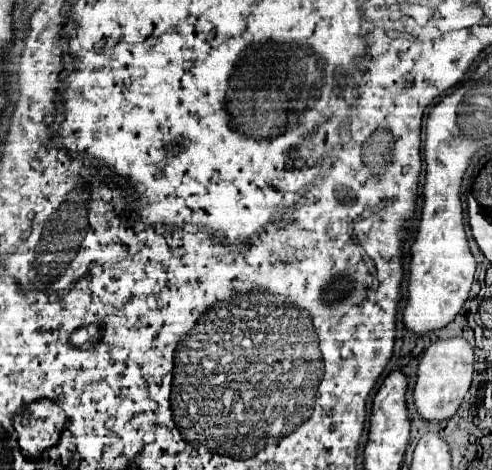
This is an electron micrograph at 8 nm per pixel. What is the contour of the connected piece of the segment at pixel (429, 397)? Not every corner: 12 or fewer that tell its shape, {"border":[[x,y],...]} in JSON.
{"border":[[465,337],[433,341],[419,361],[415,407],[455,415],[473,377]]}

